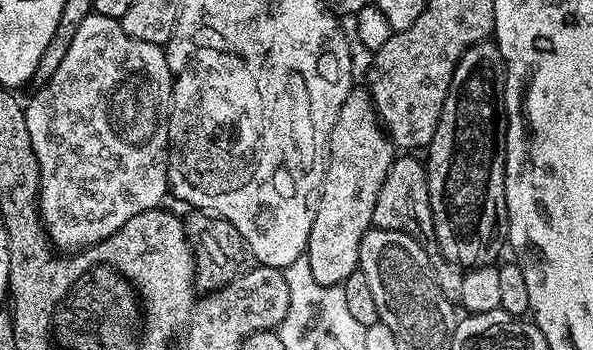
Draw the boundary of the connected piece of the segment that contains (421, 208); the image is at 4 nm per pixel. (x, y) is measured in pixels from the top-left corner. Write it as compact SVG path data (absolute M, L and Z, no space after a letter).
M414 155L395 156L392 167L380 187L380 195L376 195L376 207L372 213L373 228L387 229L388 231L404 231L424 247L424 251L430 256L430 262L434 268L434 274L438 280L440 291L449 301L460 302L460 291L464 284L463 270L450 262L440 251L440 243L436 239L436 227L432 219L432 207L428 195L428 183L426 182L426 166Z

